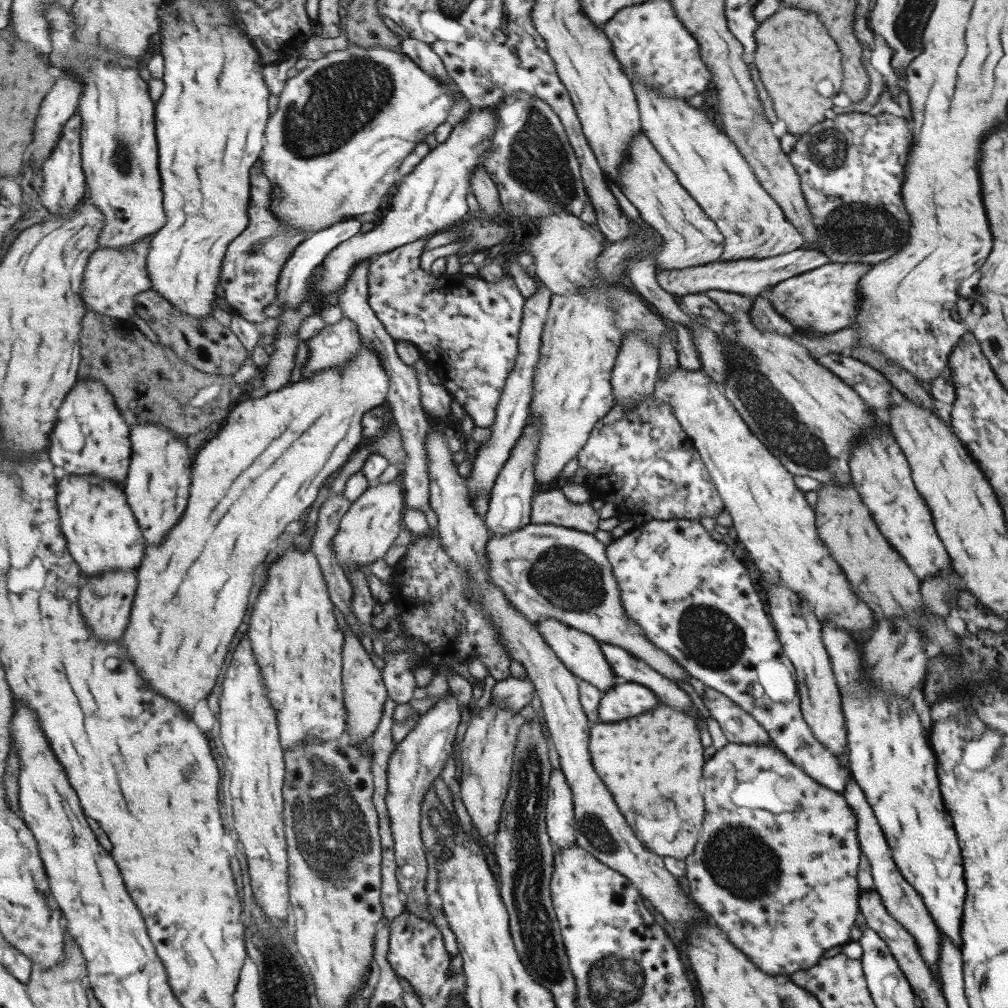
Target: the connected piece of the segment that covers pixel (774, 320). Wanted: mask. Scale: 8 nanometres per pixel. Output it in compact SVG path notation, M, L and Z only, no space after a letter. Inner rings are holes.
M757 296L748 311L749 319L753 320L753 327L759 331L775 331L779 335L789 336L795 332L795 328L777 311L771 307L771 303L765 297Z

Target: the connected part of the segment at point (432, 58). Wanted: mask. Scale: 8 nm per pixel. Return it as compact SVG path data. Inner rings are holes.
M409 36L403 41L402 49L404 54L415 59L429 74L436 75L436 78L440 78L443 82L450 82L451 76L443 59L435 52L431 44Z

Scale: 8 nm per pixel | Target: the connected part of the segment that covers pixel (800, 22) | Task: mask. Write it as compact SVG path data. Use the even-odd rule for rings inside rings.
M787 6L775 11L761 21L753 33L756 47L753 64L765 86L769 98L773 100L773 110L789 134L802 135L813 124L823 120L823 112L831 108L831 98L841 88L840 50L828 35L827 29L816 14Z

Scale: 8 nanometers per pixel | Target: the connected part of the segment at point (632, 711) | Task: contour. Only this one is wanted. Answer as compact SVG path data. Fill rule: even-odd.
M626 682L605 693L600 704L600 722L616 723L656 708L656 695L641 683Z

